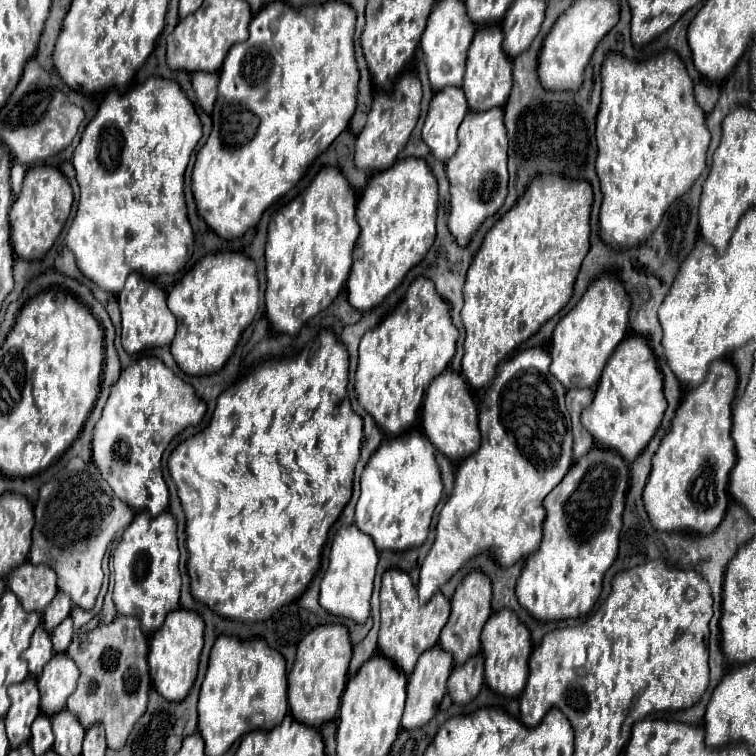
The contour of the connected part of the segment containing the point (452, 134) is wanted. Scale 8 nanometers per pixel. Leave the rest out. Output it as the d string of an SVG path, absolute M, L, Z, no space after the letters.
M444 88L434 94L422 128L422 140L434 158L446 162L458 150L458 126L468 112L468 102L460 88Z

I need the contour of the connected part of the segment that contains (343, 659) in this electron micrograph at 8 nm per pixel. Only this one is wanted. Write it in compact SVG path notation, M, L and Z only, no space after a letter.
M326 624L308 632L298 644L296 662L288 674L288 702L292 716L306 724L320 728L324 722L334 720L340 706L340 696L348 680L348 664L352 656L352 644L348 630L342 624Z

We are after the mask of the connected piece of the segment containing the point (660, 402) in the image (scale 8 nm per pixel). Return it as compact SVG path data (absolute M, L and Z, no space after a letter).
M628 336L618 344L618 350L614 350L610 362L604 366L594 402L586 408L584 422L598 446L618 452L630 464L658 432L666 406L668 402L662 392L662 374L656 366L654 352L644 338Z

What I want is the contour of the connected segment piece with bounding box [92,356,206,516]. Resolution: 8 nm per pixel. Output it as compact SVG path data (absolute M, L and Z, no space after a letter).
M144 356L138 364L132 364L122 370L118 382L110 388L110 398L102 412L100 422L94 428L92 440L92 458L100 468L102 476L110 482L114 494L118 494L132 510L158 516L168 506L168 486L162 476L162 454L176 434L184 428L198 424L204 418L206 404L196 398L194 388L178 378L158 356Z

